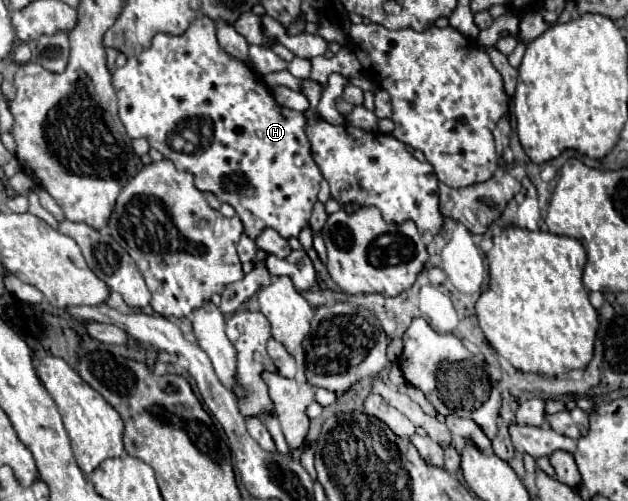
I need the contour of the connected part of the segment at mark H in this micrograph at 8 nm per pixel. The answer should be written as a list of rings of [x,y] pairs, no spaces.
[[[203,19],[199,23],[191,23],[189,29],[183,33],[183,35],[167,35],[167,33],[159,33],[153,37],[151,41],[151,47],[145,49],[141,55],[137,57],[129,57],[127,65],[121,67],[121,69],[115,69],[113,75],[113,87],[115,87],[115,93],[119,97],[119,119],[123,121],[125,125],[125,131],[131,139],[135,137],[143,137],[149,141],[149,145],[153,149],[157,149],[165,159],[173,161],[175,167],[179,171],[189,171],[193,177],[195,177],[195,187],[199,191],[211,191],[219,201],[223,203],[229,203],[239,219],[243,221],[243,227],[245,227],[245,233],[251,237],[251,239],[257,239],[257,235],[261,235],[263,229],[271,227],[275,231],[279,231],[279,234],[289,239],[291,237],[298,237],[299,233],[307,225],[309,225],[309,215],[313,211],[313,205],[317,201],[317,193],[319,193],[319,183],[323,179],[319,167],[315,165],[313,157],[311,157],[311,149],[309,149],[309,139],[303,131],[305,127],[305,117],[299,113],[299,111],[293,111],[293,109],[285,109],[281,105],[277,105],[277,101],[273,99],[273,95],[269,93],[269,87],[263,85],[263,81],[257,79],[257,75],[245,67],[239,59],[231,57],[229,53],[225,53],[219,43],[217,43],[217,35],[215,35],[215,23],[213,19]]]

